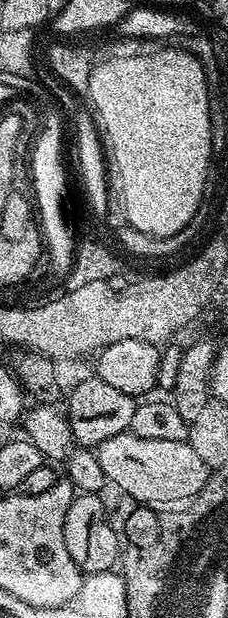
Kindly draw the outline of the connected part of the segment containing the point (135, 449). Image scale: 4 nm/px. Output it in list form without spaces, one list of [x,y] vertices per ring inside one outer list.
[[[129,431],[98,442],[97,456],[106,480],[120,494],[128,493],[147,507],[157,499],[184,498],[200,492],[209,474],[209,466],[187,441],[141,439]]]

